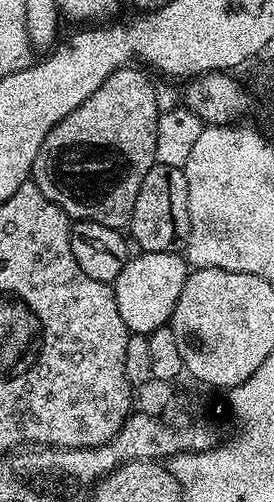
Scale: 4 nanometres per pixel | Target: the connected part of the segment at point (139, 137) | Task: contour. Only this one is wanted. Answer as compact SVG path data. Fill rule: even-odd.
M136 65L119 67L106 81L102 81L102 85L98 85L98 90L90 93L90 97L86 97L86 101L82 101L82 105L78 105L78 109L74 109L74 113L70 113L61 123L56 123L54 129L50 129L50 133L34 161L30 176L31 182L36 183L38 189L42 189L42 193L46 193L46 197L50 197L50 201L54 201L60 206L68 214L69 220L79 221L85 219L86 221L94 221L98 225L106 225L117 229L127 228L131 224L134 201L138 201L138 189L142 185L146 173L157 164L156 142L158 141L159 117L162 112L162 105L156 100L155 85L139 70L143 71Z

